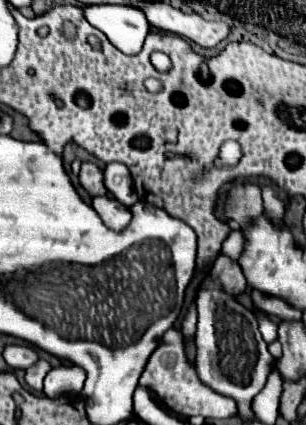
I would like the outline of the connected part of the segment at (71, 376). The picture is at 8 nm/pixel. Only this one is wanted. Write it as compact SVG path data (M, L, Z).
M56 366L46 375L43 392L48 398L72 396L78 394L84 386L86 372L78 366Z

